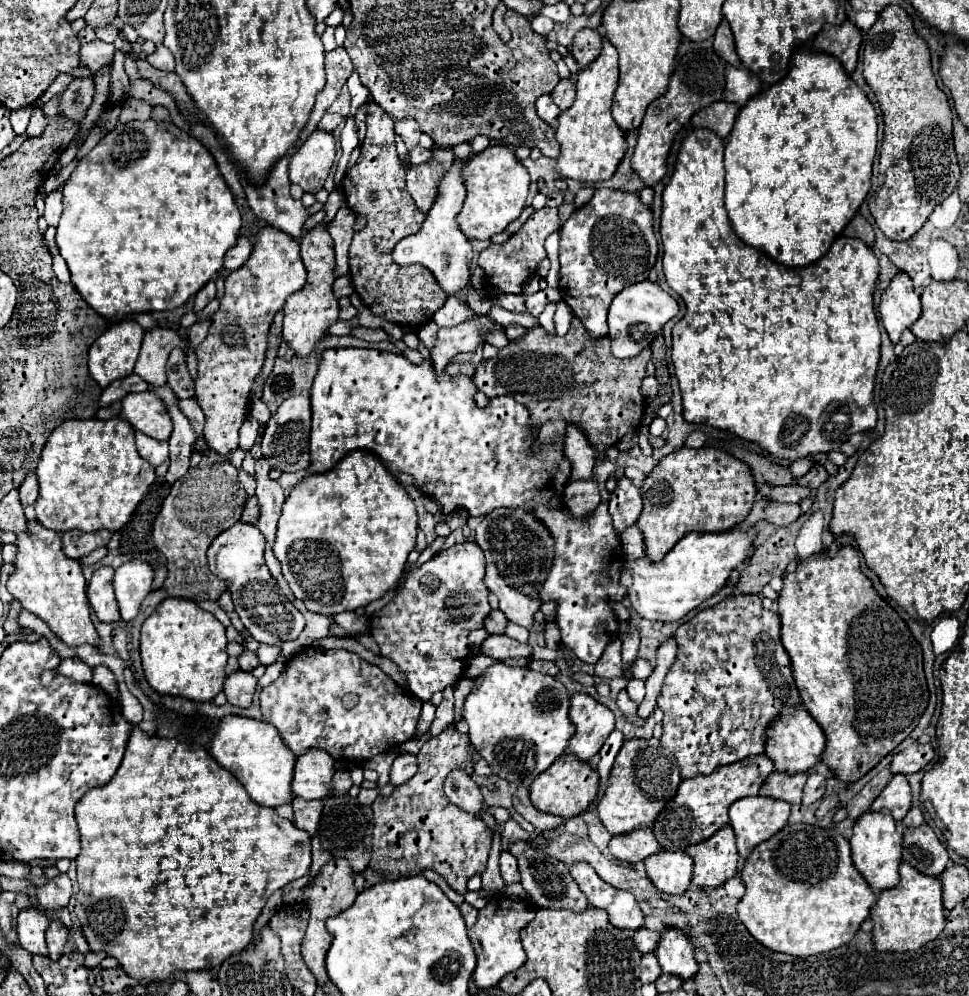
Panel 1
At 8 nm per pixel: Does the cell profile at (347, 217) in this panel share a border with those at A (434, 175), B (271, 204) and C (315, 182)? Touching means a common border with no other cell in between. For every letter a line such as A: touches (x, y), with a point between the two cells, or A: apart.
A: apart
B: apart
C: apart

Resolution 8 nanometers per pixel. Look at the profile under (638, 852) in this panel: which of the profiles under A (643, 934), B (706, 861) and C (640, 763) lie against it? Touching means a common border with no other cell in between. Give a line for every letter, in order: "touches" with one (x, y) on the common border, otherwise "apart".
A: apart
B: apart
C: touches (633, 831)

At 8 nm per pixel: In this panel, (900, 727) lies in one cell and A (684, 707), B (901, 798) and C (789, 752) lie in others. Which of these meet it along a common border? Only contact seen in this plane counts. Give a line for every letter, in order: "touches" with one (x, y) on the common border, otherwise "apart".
A: touches (789, 658)
B: apart
C: touches (821, 729)

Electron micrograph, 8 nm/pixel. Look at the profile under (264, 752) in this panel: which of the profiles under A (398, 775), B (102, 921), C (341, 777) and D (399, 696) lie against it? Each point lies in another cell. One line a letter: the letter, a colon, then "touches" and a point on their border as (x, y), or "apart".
A: apart
B: touches (238, 780)
C: apart
D: touches (280, 736)

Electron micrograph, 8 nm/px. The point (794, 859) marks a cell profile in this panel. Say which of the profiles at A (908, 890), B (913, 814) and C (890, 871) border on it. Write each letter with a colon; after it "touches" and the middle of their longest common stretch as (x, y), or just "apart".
A: touches (873, 905)
B: apart
C: touches (859, 871)

